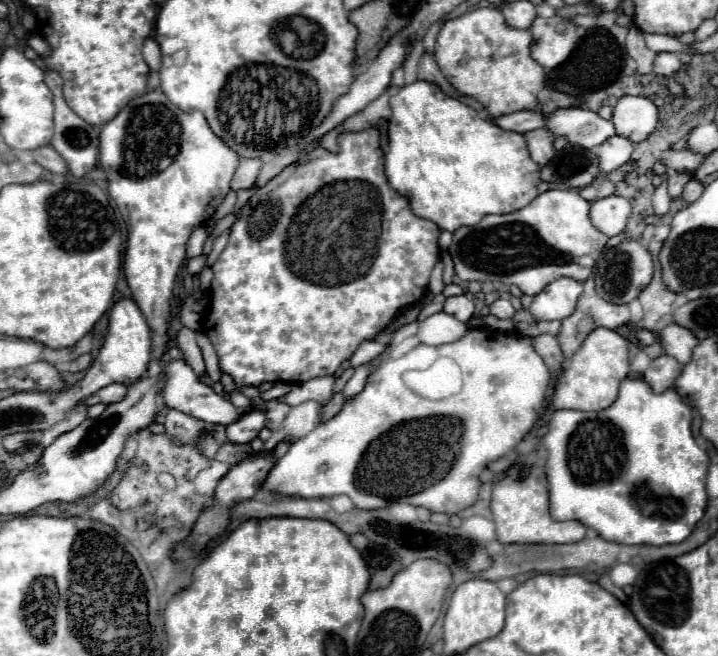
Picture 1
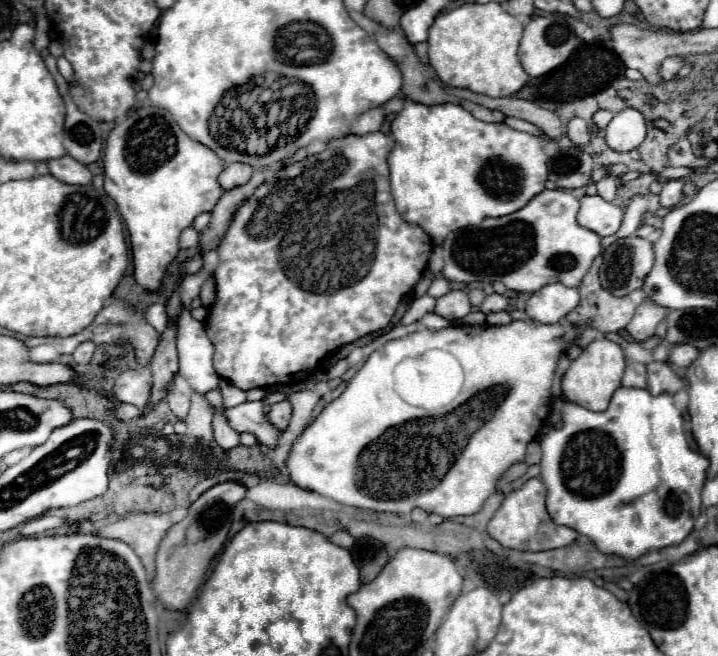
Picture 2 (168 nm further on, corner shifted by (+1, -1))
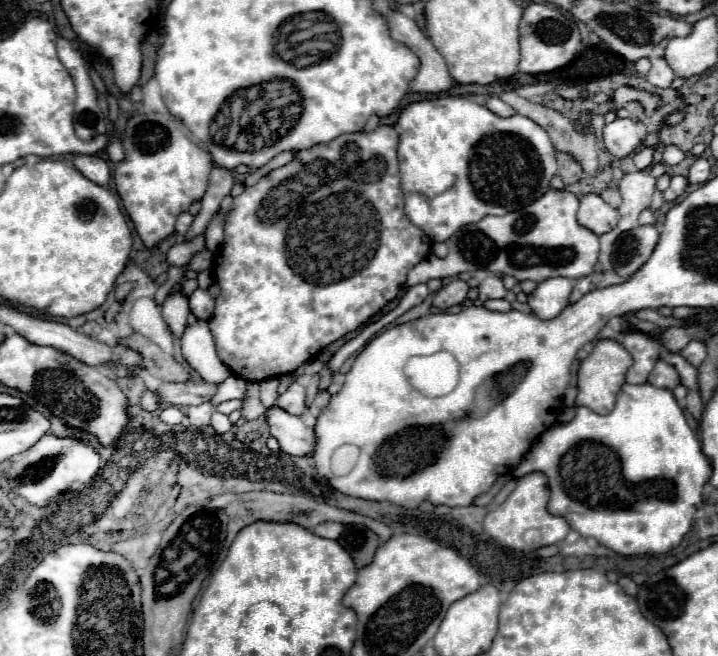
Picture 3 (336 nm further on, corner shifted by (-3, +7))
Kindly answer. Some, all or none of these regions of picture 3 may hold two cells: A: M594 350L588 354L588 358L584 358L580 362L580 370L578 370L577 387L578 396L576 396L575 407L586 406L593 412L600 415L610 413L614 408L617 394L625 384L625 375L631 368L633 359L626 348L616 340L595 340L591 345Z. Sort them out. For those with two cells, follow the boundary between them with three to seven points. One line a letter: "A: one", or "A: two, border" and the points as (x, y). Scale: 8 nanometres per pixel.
A: one

